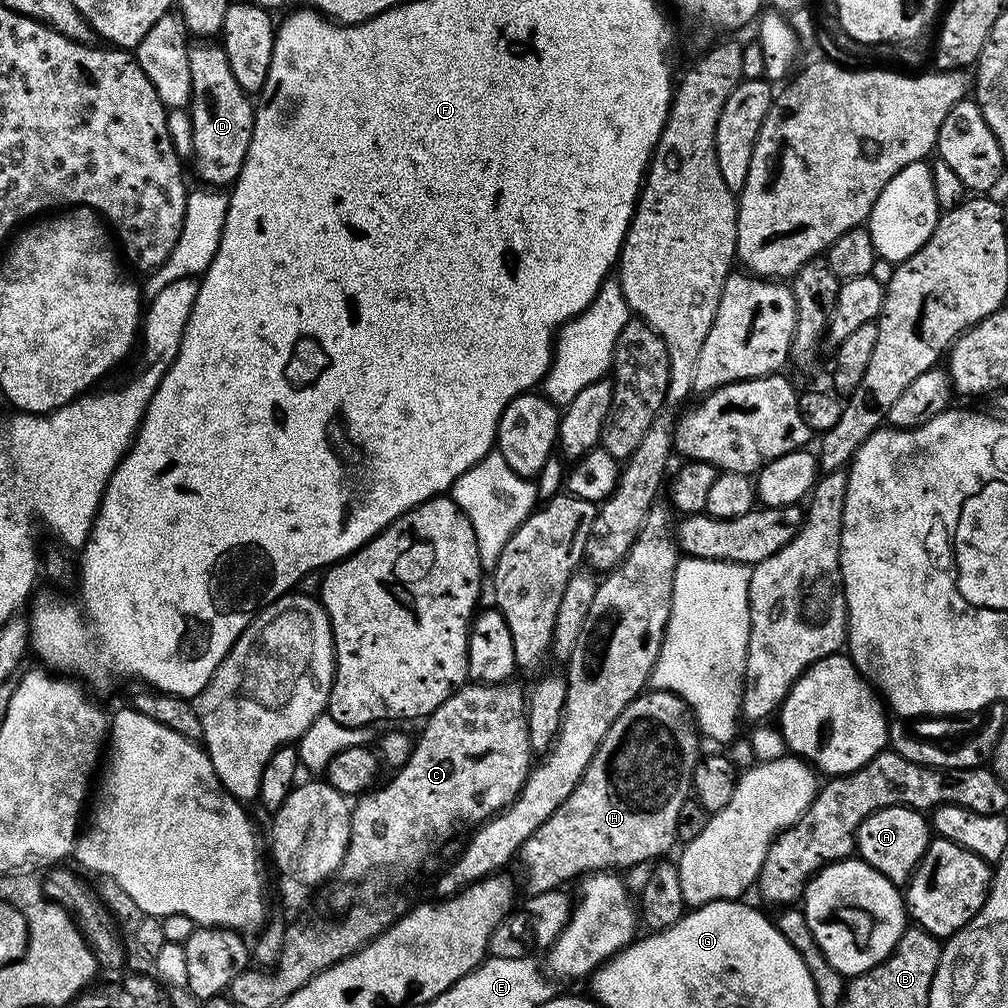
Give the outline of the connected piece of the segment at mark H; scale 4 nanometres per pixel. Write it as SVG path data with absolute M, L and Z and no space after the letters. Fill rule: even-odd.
M659 690L635 696L622 714L614 718L610 730L606 730L590 766L586 766L570 798L566 798L566 802L562 802L562 806L558 806L558 810L554 810L554 814L550 814L520 847L518 860L528 871L524 880L529 888L527 891L532 894L550 892L583 874L632 868L643 860L667 857L672 844L677 843L678 814L692 792L692 775L702 755L700 743L702 737L696 721L681 696Z

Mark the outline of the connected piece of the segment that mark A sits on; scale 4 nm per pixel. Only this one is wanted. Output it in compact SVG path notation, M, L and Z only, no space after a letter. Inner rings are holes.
M907 806L883 808L870 813L856 831L856 852L874 870L890 878L897 886L907 885L920 865L930 843L930 820L923 811Z

